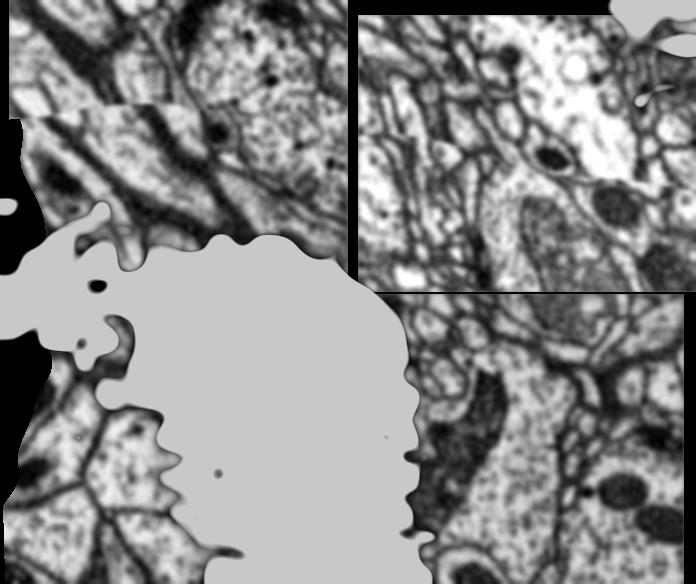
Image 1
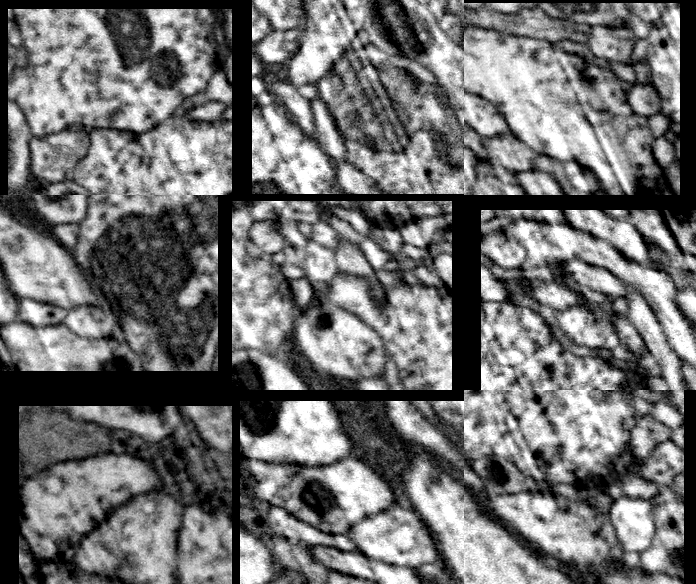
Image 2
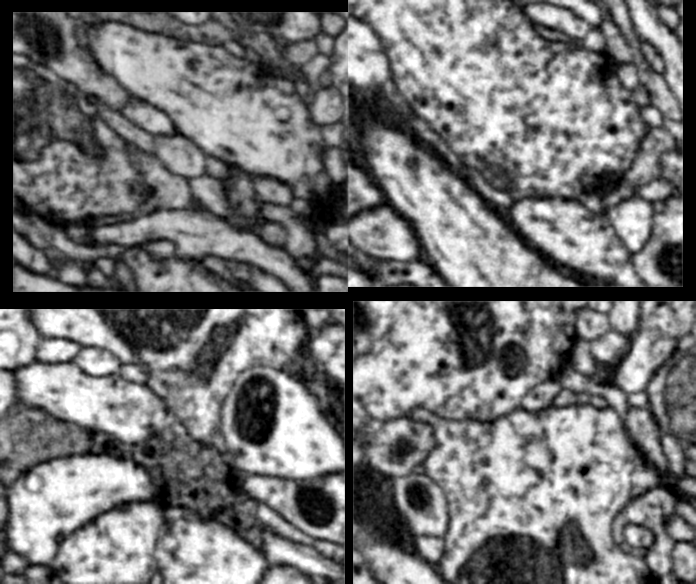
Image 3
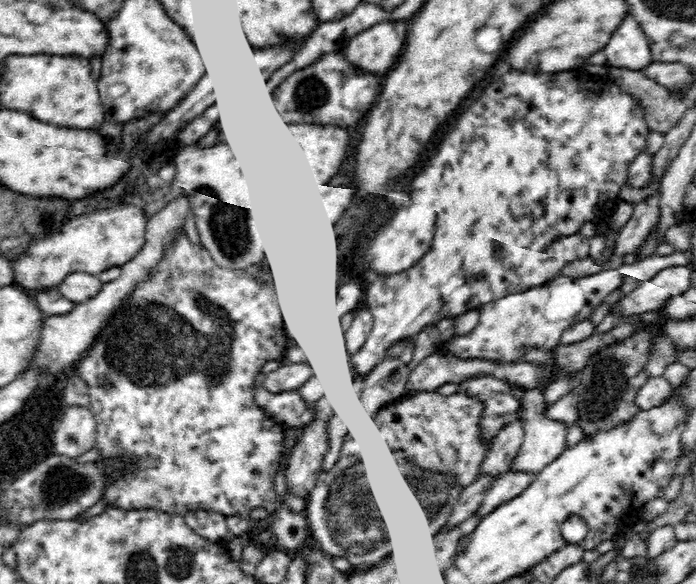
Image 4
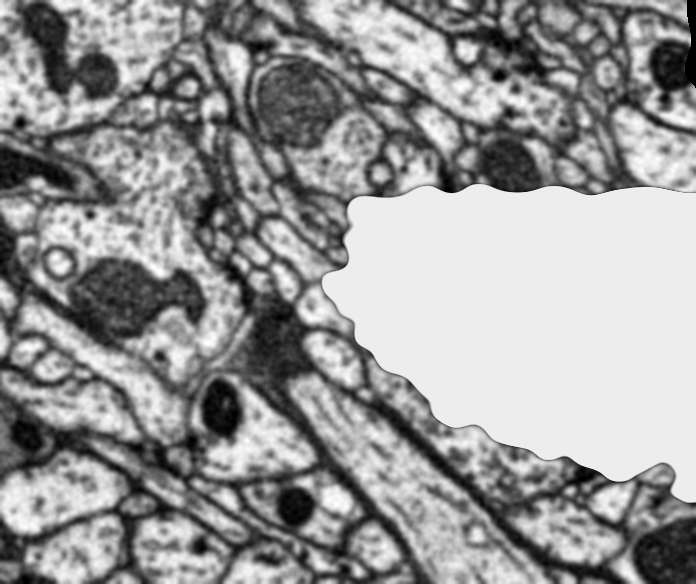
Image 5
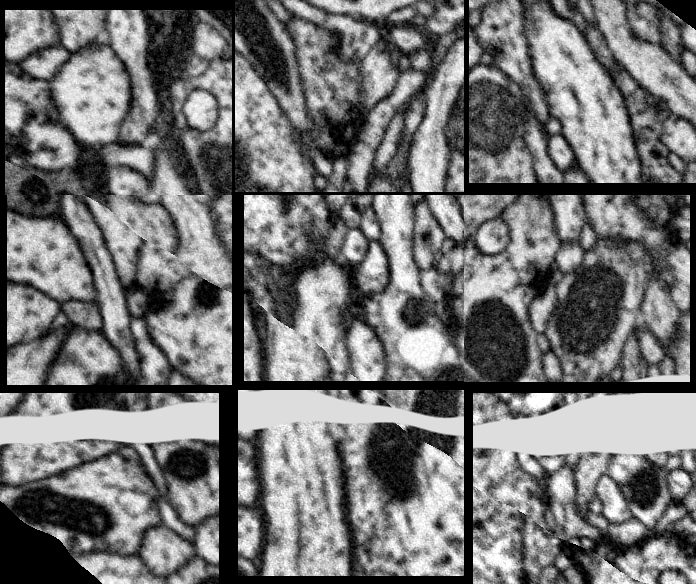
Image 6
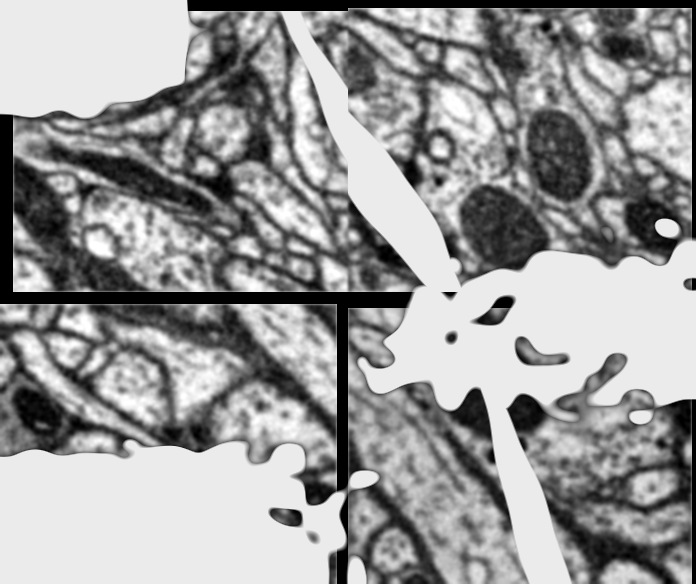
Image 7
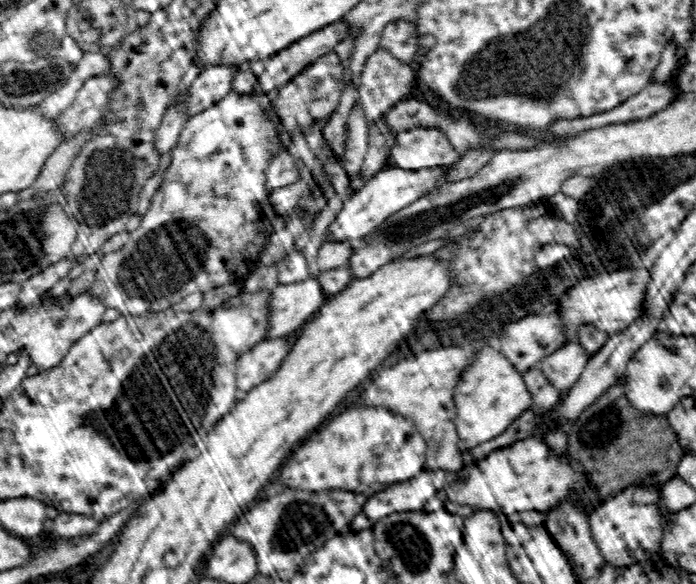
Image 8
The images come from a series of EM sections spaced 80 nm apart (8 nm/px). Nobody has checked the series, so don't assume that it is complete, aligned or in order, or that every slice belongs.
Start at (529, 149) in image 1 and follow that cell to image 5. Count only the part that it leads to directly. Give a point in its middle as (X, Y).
(382, 85)

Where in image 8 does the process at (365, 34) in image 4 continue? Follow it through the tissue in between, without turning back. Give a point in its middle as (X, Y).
(232, 561)

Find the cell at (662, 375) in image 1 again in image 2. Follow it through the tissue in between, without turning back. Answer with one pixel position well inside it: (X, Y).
(271, 2)

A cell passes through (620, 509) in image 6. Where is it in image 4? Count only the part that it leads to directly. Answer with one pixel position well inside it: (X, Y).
(651, 294)

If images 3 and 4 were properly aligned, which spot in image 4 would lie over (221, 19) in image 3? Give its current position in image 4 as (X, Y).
(604, 570)

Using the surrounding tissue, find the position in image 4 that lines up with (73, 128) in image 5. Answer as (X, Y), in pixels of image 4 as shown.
(146, 513)

